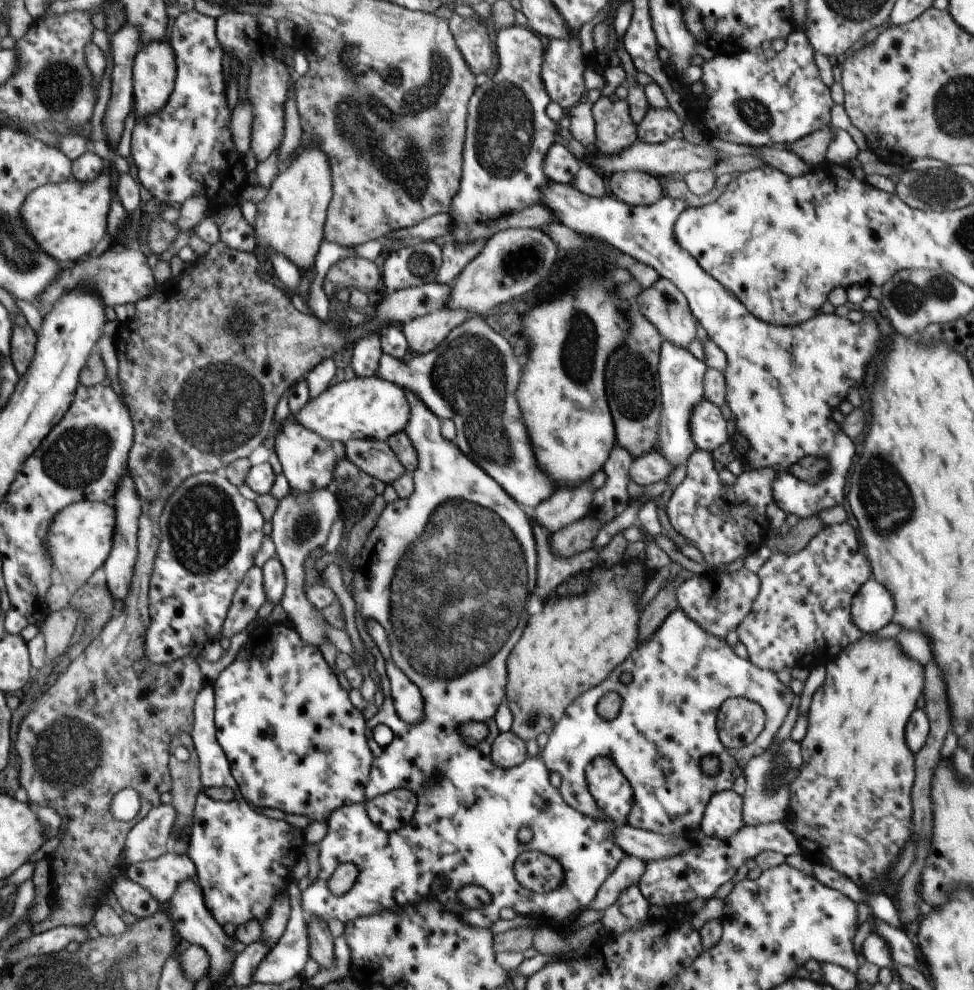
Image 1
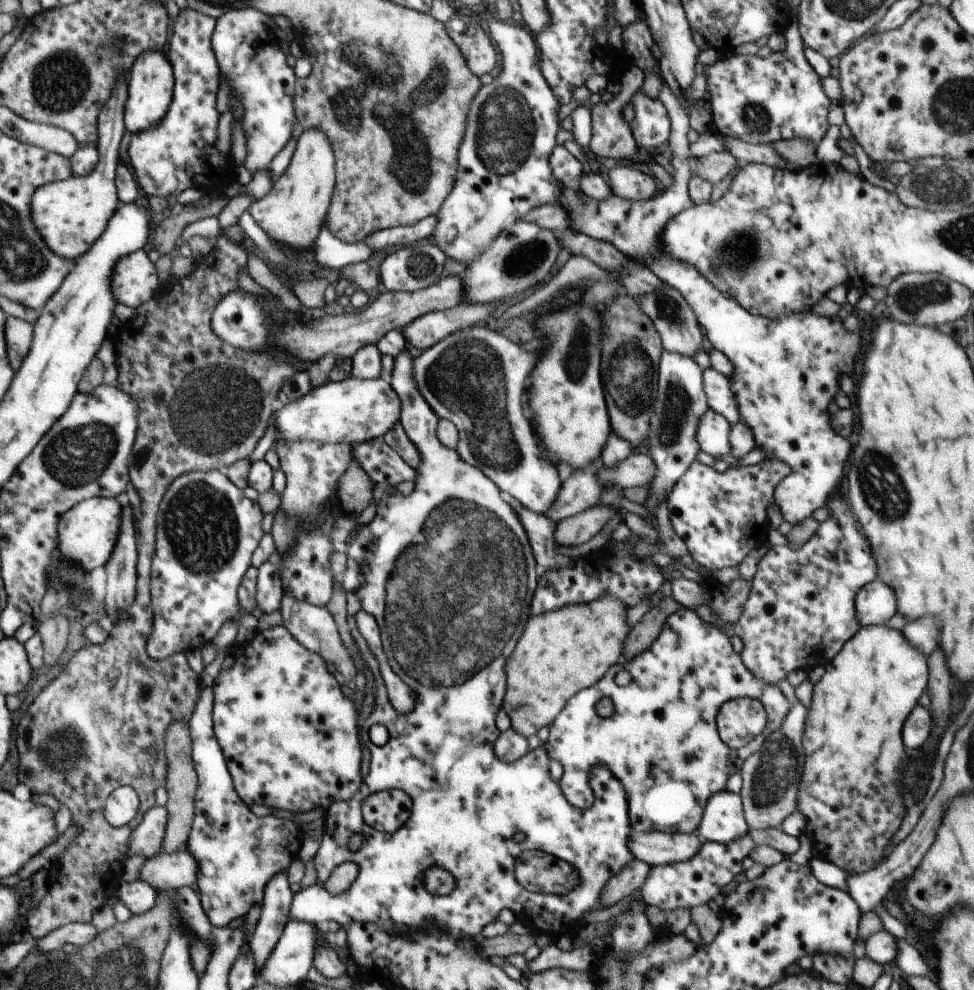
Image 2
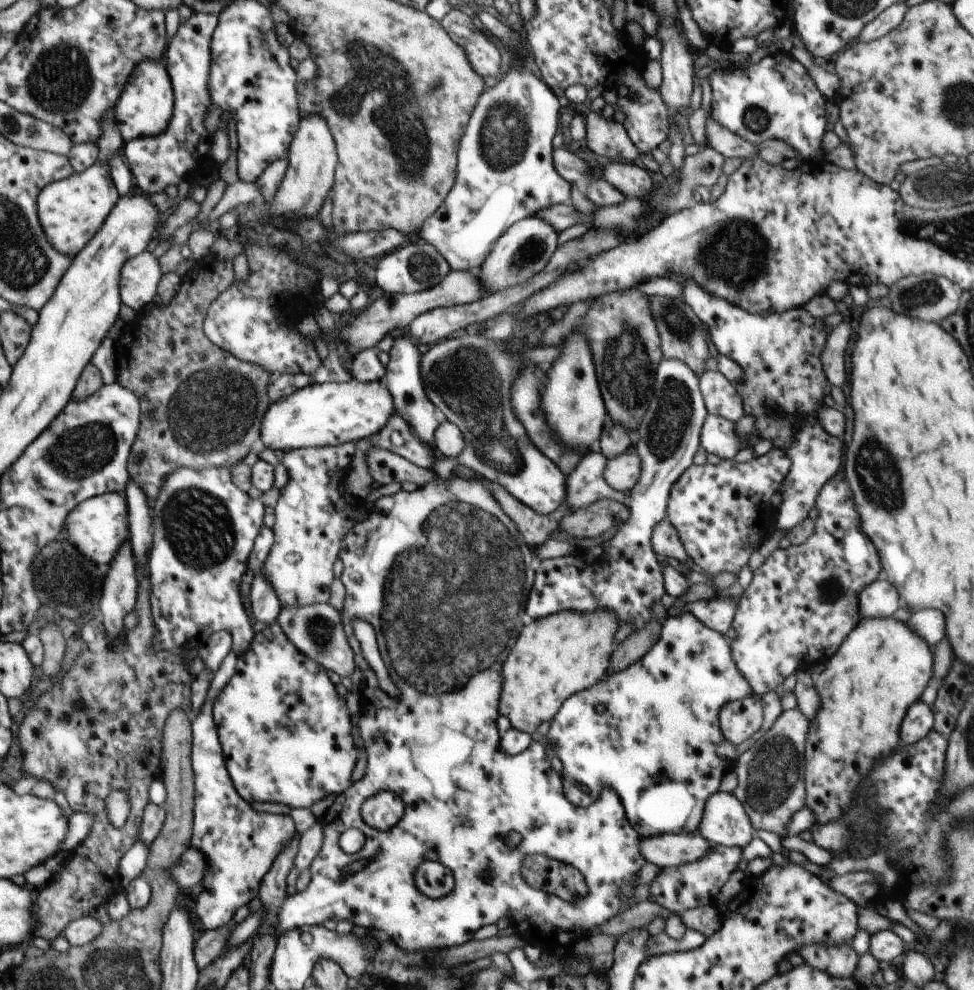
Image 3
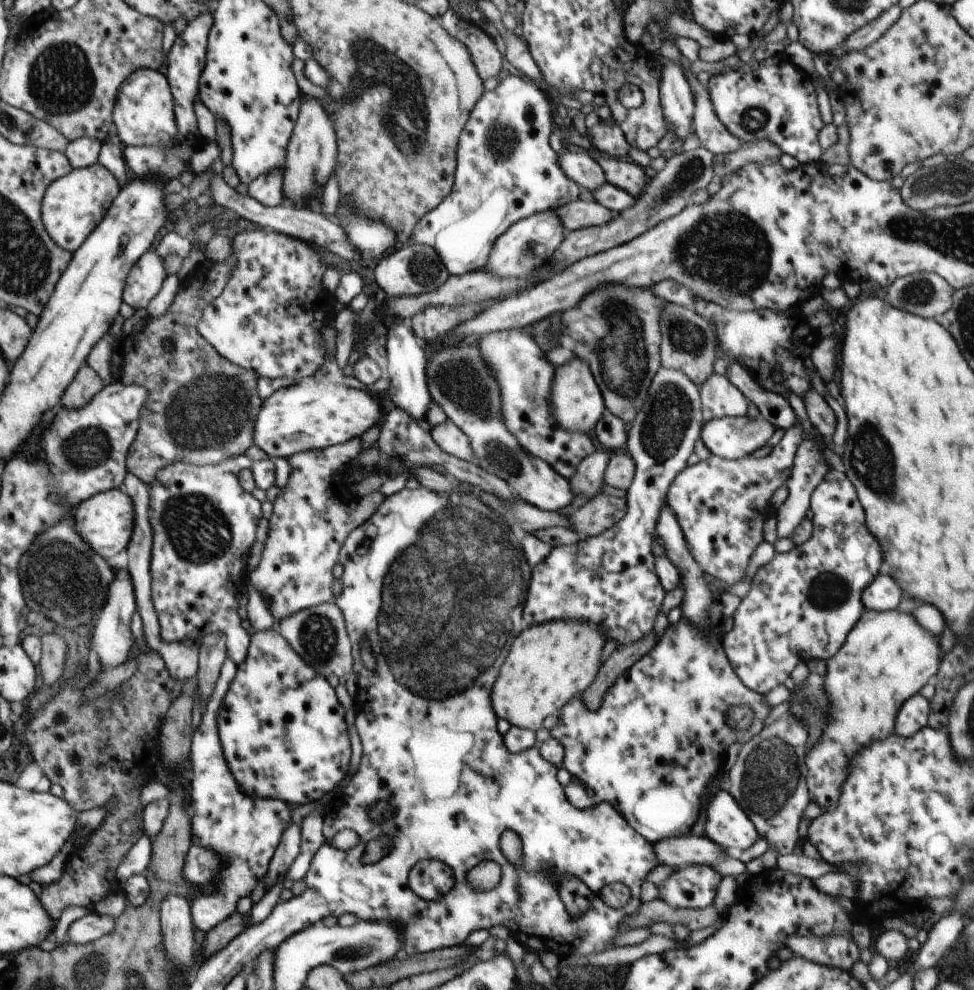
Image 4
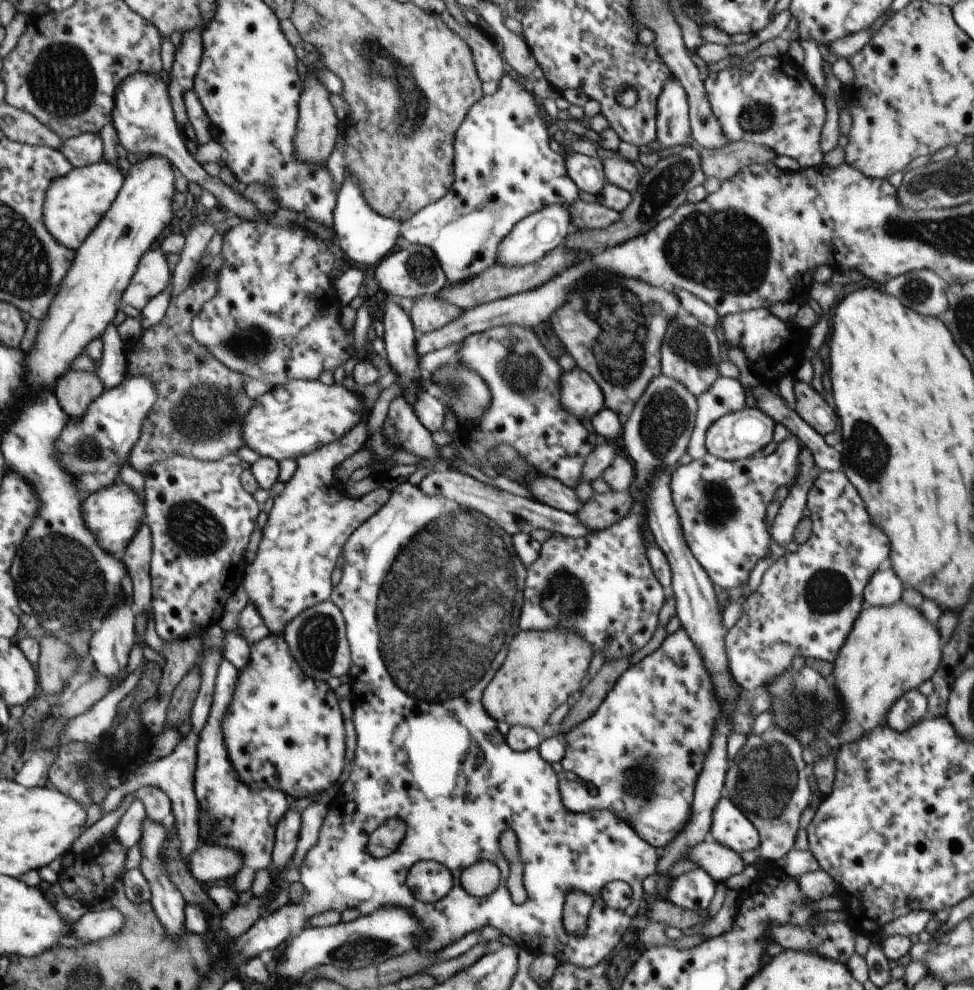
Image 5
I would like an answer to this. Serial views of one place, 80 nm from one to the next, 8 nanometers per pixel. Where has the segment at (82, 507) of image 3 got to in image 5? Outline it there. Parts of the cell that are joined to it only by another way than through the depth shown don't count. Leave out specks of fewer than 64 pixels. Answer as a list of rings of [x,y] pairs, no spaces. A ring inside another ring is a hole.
[[[122,482],[106,486],[106,489],[98,490],[86,498],[86,522],[90,522],[90,530],[102,538],[102,547],[106,546],[110,554],[122,554],[129,547],[128,542],[132,542],[141,529],[147,513],[147,499],[143,495],[138,496],[128,483]]]

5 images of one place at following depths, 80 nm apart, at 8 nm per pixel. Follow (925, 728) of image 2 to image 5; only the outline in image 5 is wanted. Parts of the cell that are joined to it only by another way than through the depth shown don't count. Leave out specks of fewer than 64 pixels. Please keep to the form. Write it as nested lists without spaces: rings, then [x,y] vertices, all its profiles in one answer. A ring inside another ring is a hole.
[[[911,689],[892,706],[892,710],[886,712],[885,723],[897,732],[904,732],[918,725],[925,717],[927,717],[927,697],[918,689]]]

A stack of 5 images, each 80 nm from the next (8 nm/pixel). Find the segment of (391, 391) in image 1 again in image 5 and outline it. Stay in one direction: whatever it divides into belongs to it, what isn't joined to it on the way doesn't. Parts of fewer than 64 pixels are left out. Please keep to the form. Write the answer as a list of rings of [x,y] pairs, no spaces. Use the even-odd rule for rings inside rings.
[[[290,379],[283,387],[290,394],[288,402],[278,402],[272,391],[267,392],[253,400],[246,418],[241,419],[244,446],[276,462],[297,459],[342,438],[366,412],[358,395],[342,385],[326,386],[320,380]]]

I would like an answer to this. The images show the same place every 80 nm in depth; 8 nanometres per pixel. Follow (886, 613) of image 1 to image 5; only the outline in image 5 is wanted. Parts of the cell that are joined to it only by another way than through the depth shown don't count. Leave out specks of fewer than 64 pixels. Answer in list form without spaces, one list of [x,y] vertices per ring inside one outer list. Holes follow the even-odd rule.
[[[885,564],[878,568],[863,591],[863,608],[870,606],[890,606],[901,600],[904,584],[896,572]]]

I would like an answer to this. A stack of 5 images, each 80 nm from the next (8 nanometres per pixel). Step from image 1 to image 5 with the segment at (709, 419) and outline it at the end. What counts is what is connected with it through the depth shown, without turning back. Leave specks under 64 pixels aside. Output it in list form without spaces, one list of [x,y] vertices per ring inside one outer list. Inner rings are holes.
[[[744,406],[742,410],[736,410],[726,414],[710,424],[705,435],[705,448],[707,453],[724,461],[736,461],[759,454],[773,440],[775,430],[774,420],[764,414],[757,407]]]

